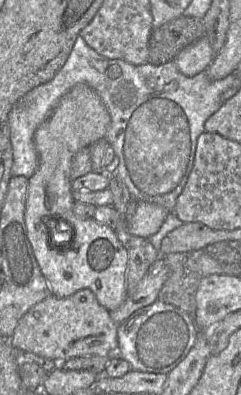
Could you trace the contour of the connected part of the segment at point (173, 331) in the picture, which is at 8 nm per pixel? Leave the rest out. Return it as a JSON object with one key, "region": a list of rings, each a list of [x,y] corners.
{"region":[[[158,299],[118,325],[116,354],[128,361],[132,370],[168,374],[186,357],[198,334],[193,315]]]}

